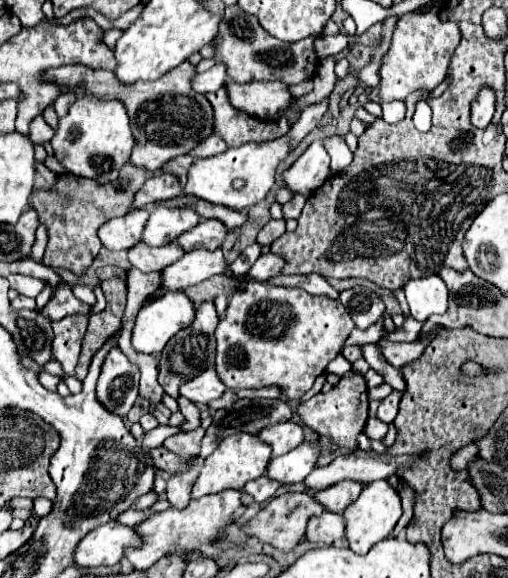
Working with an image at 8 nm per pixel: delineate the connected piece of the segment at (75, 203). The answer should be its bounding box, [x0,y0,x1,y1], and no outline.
[30,162,152,276]

